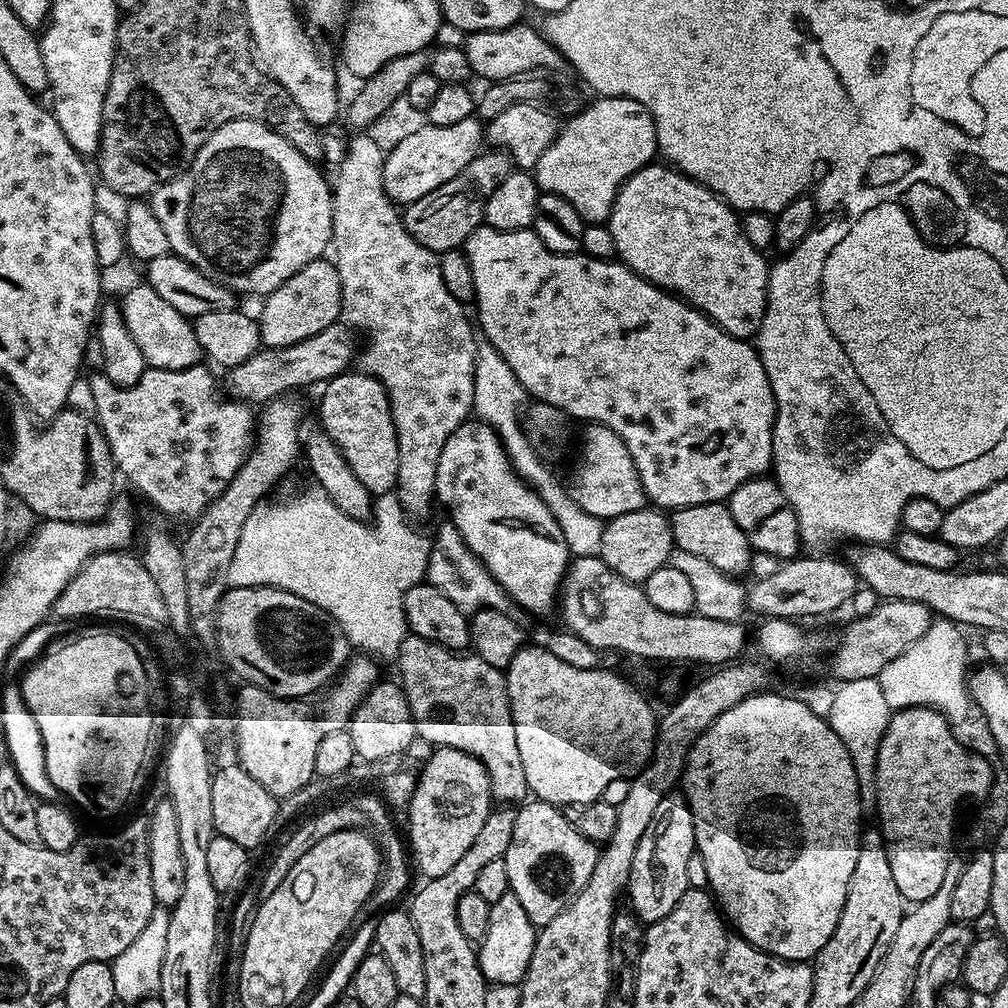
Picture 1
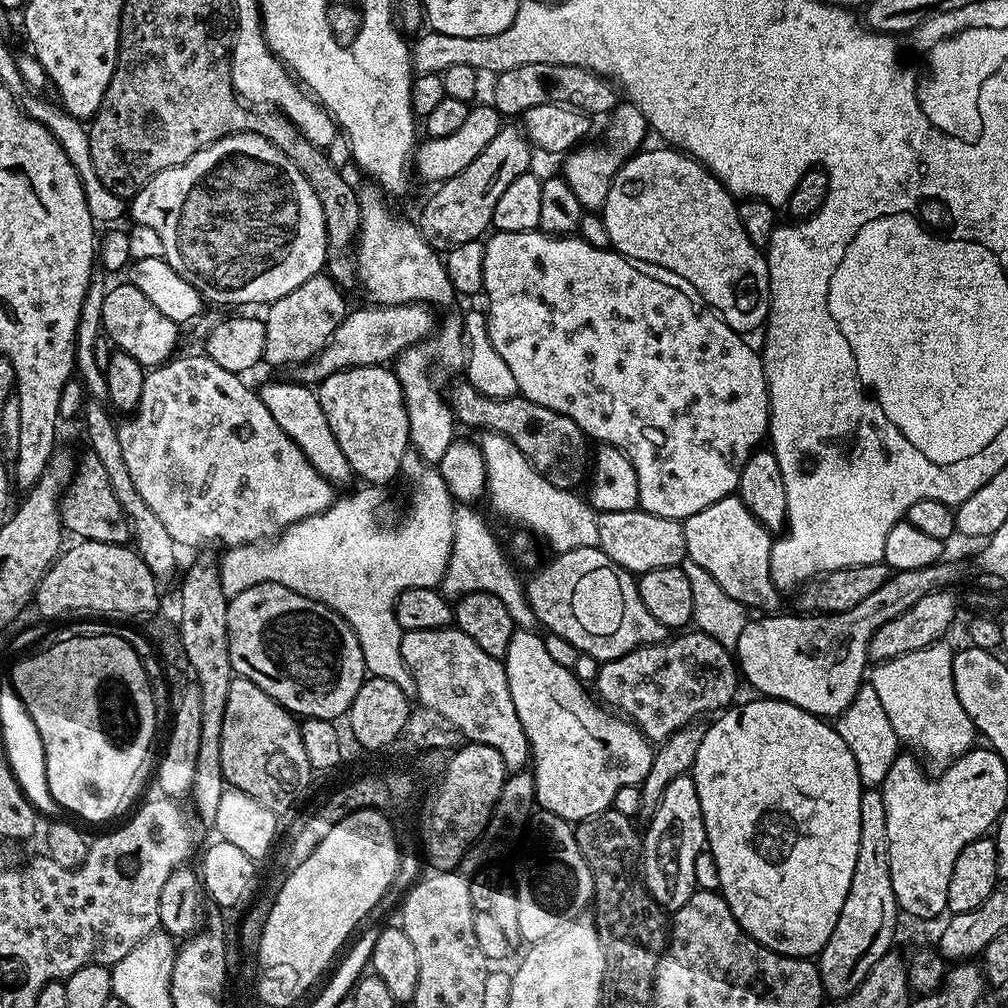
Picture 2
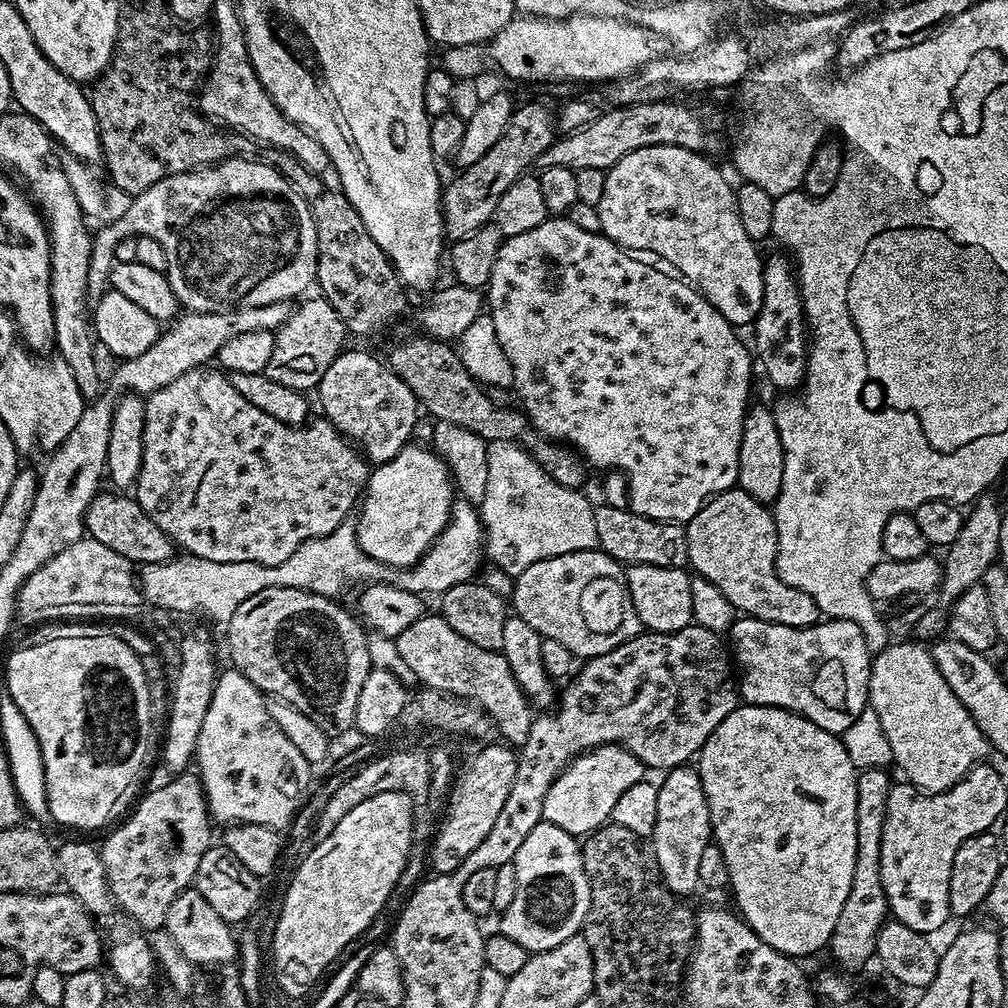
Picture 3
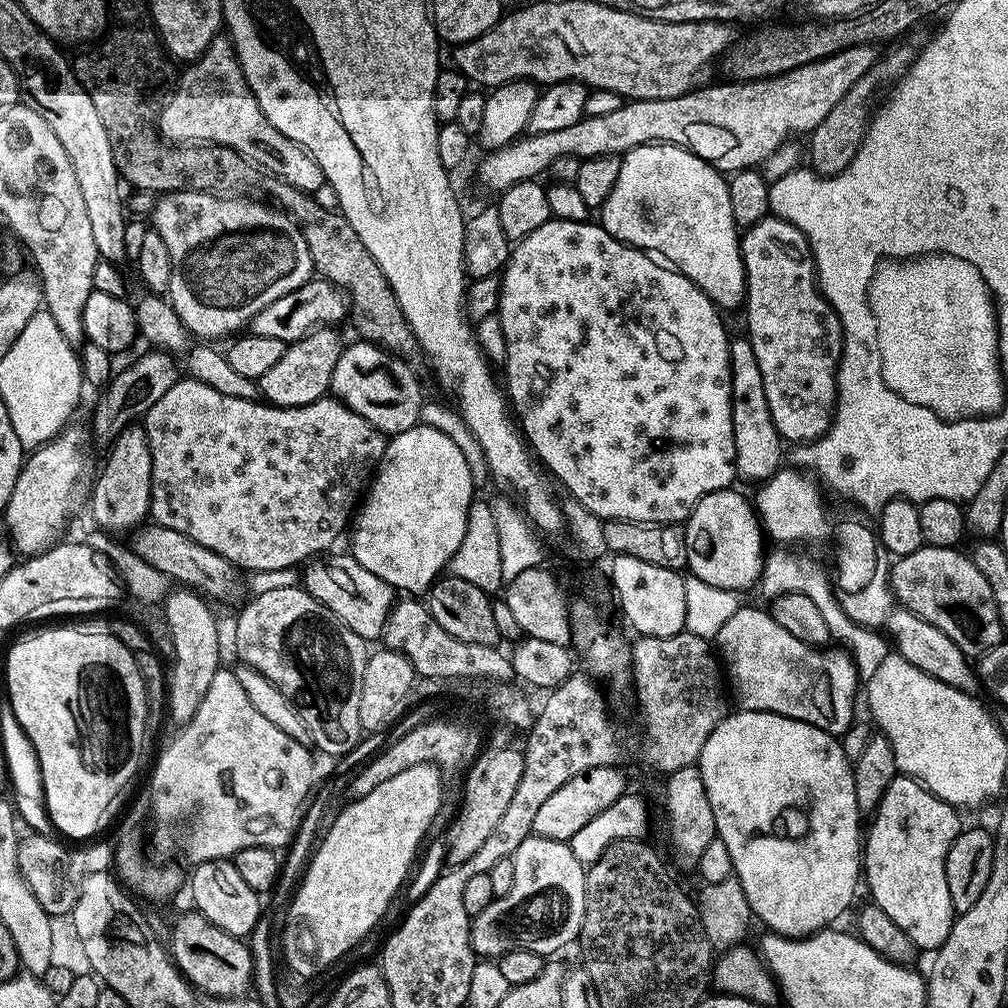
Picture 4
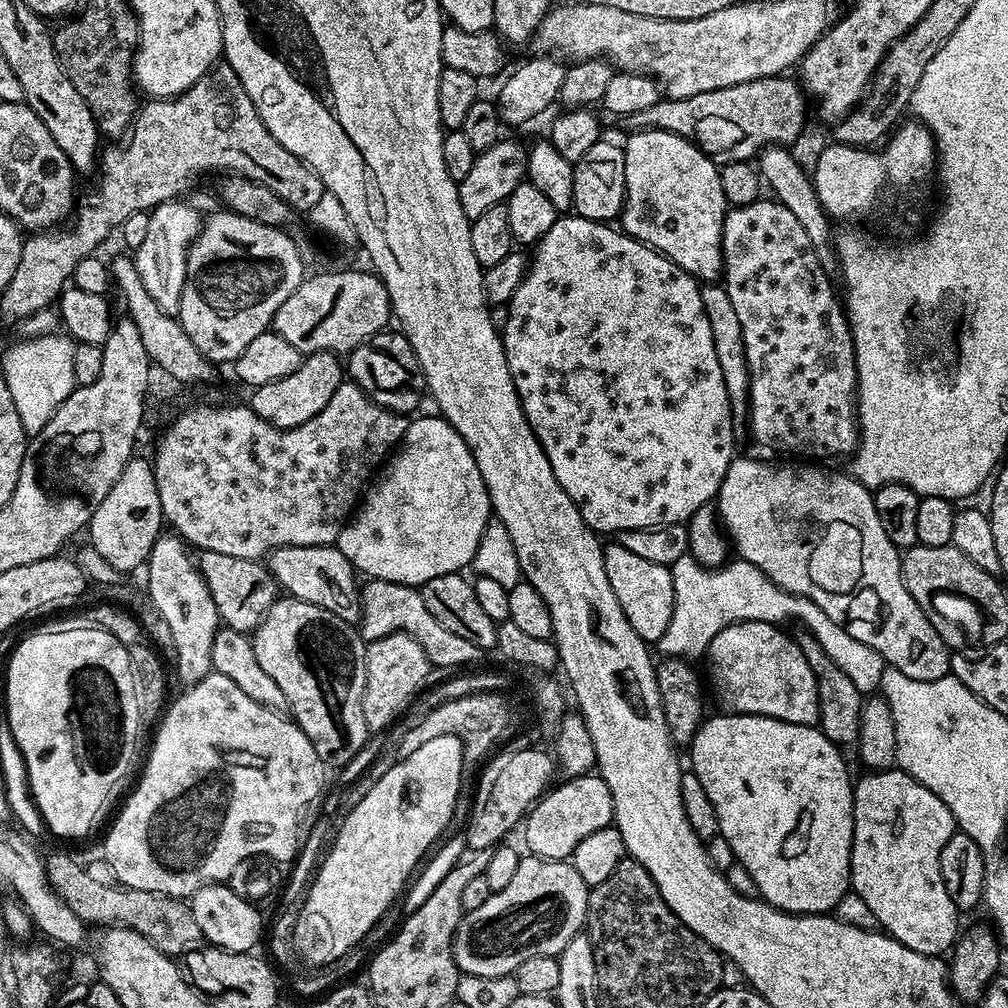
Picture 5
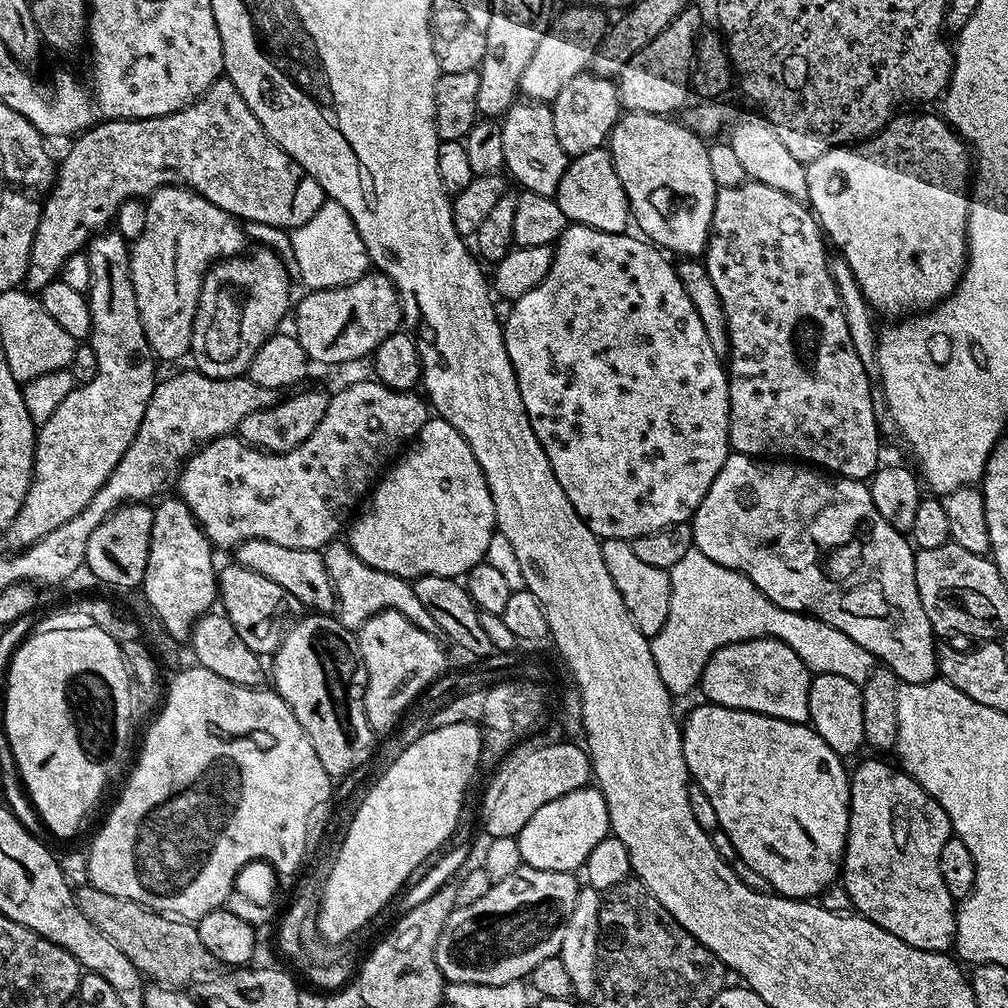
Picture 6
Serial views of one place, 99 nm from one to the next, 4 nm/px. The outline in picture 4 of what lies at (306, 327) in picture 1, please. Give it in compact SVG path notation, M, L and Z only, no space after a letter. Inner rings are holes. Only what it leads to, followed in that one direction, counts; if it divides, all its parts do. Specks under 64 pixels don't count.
M332 326L316 328L305 340L296 340L287 345L282 358L278 358L278 363L260 376L259 395L276 408L301 408L329 395L334 366L338 366L342 351L340 336L336 331Z

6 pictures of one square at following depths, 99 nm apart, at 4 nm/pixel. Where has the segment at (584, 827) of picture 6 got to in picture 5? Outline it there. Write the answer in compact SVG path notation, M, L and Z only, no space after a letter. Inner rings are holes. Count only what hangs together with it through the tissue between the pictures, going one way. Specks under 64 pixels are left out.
M600 775L573 776L563 782L565 784L557 783L545 792L523 821L524 840L528 843L527 851L531 855L547 860L567 861L574 846L578 846L586 834L594 834L594 830L609 827L613 823L610 786L606 786Z

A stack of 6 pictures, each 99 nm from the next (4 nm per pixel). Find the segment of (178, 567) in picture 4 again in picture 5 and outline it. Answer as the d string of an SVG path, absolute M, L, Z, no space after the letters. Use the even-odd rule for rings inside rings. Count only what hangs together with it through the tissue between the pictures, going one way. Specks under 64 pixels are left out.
M200 552L198 567L208 584L210 598L214 598L214 606L218 610L221 621L227 627L245 634L256 631L270 606L278 599L276 579L267 567L259 560L234 558L231 554L214 554Z

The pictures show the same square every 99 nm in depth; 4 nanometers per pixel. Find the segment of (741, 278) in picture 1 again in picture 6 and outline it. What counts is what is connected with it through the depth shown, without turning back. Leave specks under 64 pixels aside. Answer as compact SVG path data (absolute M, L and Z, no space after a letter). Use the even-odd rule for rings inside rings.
M637 112L621 115L612 128L610 151L614 158L614 170L618 170L618 178L622 178L622 186L626 190L628 211L635 227L637 224L641 228L639 231L665 253L677 252L680 258L700 258L708 244L718 189L714 177L710 175L708 144L683 123L676 121L675 124L672 120L675 119Z

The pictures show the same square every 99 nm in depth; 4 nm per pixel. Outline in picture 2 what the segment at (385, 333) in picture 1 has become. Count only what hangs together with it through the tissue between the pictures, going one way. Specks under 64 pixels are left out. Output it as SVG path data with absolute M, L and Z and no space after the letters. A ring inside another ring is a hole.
M360 188L360 234L356 241L356 274L359 287L377 304L448 304L454 300L441 253L430 247L419 227L395 216L384 205L381 189ZM448 316L443 317L442 323L433 331L427 340L421 340L419 344L410 346L405 352L401 352L394 361L394 371L398 382L402 386L402 394L404 395L404 405L406 406L406 414L408 415L408 439L410 448L413 453L417 452L419 459L429 466L439 465L442 454L446 454L446 450L450 450L453 440L457 439L458 421L452 408L448 405L445 393L440 392L440 388L436 385L436 375L439 372L456 372L465 367L468 363L468 346L464 338L464 325L461 317Z

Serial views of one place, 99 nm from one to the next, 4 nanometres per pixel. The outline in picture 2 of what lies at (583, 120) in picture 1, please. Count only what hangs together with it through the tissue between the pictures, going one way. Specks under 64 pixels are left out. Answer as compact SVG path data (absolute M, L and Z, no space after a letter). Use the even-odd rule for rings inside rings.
M631 102L617 103L616 109L610 113L611 120L612 125L608 128L608 148L604 144L588 142L573 148L562 160L564 181L568 183L570 190L574 190L574 198L578 198L581 209L584 210L603 209L606 194L610 194L610 186L618 170L624 165L624 161L643 145L640 143L643 142L644 135L649 135L650 132L648 120L642 110L638 110L638 106Z

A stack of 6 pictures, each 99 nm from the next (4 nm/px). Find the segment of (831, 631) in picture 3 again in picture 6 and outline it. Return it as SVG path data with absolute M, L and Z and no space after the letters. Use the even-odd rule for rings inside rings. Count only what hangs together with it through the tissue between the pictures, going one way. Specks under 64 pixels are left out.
M767 635L757 640L722 646L706 662L698 684L704 691L703 699L709 704L720 704L723 708L737 708L743 712L760 712L763 716L773 716L791 724L808 724L809 679L808 667L798 658L798 654L794 654L786 642Z

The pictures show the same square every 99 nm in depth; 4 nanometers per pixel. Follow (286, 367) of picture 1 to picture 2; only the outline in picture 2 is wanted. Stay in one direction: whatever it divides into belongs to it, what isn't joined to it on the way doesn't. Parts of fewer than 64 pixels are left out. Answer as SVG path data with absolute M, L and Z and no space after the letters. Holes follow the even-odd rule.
M377 304L368 308L353 307L334 330L328 345L314 360L299 365L299 383L319 386L330 374L347 368L374 368L395 361L410 346L427 340L438 324L431 307L426 304Z

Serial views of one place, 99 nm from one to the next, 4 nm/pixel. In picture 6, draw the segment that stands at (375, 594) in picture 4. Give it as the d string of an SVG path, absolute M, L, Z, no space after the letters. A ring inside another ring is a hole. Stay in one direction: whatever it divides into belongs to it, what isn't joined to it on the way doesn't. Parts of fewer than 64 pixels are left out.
M247 540L234 549L234 560L235 563L246 566L246 570L254 570L254 574L262 574L265 578L270 578L270 582L278 582L278 586L294 594L294 598L298 598L305 609L315 610L320 614L328 614L335 609L336 591L330 582L324 557L319 551L278 546L278 542L265 540Z

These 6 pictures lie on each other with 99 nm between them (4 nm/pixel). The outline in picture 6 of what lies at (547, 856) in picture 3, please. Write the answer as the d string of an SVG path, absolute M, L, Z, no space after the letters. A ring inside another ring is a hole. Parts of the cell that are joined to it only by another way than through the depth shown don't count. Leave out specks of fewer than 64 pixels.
M521 866L510 878L495 881L484 897L471 906L455 907L438 938L436 961L438 970L449 984L454 982L478 982L498 986L502 982L514 982L531 977L534 966L545 958L559 956L562 938L566 934L566 922L574 914L574 902L578 902L582 884L570 872L558 870L534 870Z

